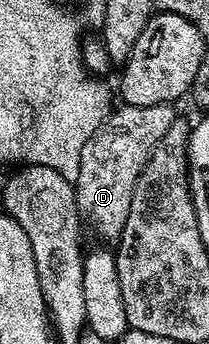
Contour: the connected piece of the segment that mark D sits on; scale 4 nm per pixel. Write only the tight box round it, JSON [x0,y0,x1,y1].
[73,106,177,240]

